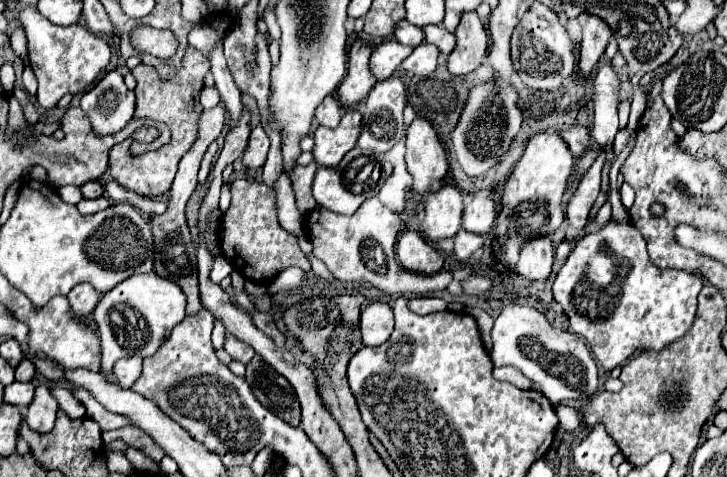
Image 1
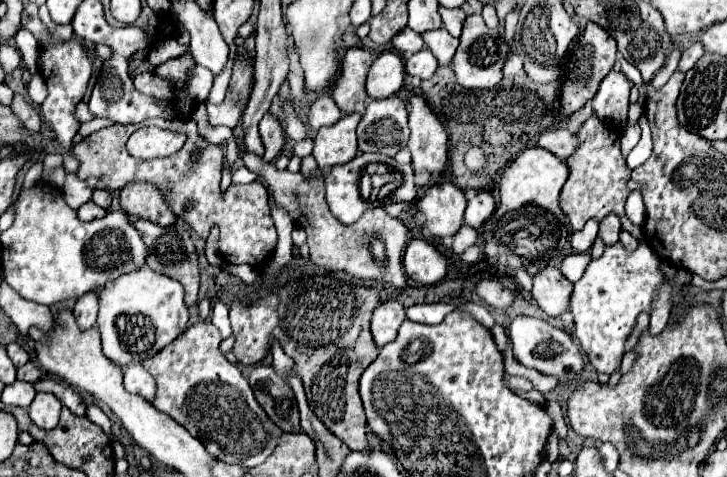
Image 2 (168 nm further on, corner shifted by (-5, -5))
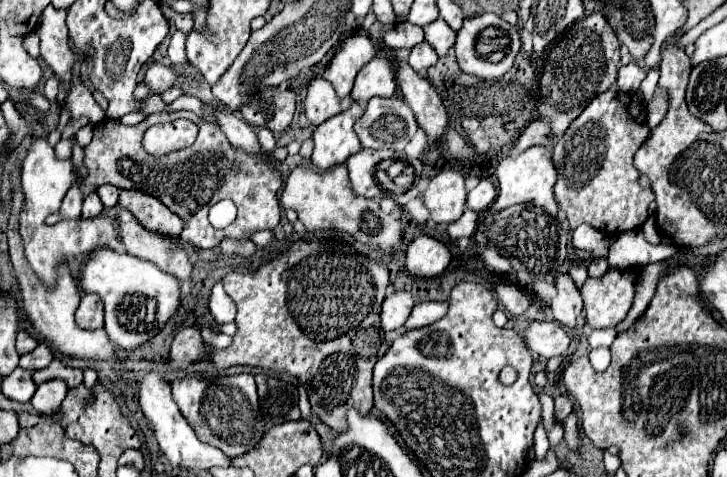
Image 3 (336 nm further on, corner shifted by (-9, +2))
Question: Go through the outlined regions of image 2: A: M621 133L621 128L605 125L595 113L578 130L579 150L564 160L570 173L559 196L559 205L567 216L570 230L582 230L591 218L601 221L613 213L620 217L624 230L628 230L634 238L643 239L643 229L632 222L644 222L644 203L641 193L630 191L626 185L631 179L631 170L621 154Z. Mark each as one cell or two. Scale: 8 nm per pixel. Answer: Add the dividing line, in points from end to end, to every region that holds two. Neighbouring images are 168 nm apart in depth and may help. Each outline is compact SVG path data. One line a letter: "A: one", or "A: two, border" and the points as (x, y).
A: two, border (631, 191), (624, 202), (625, 216), (631, 222)

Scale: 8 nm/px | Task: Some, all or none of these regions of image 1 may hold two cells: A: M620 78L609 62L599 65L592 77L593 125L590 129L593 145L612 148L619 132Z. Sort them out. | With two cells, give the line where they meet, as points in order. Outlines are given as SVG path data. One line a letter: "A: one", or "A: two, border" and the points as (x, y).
A: one

